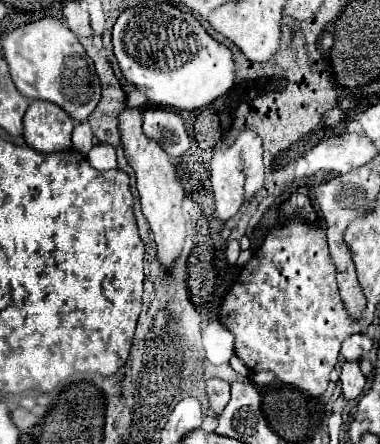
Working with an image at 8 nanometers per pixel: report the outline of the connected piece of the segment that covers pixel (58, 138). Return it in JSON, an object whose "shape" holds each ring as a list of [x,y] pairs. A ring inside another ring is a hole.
{"shape":[[[34,100],[24,114],[24,140],[38,152],[64,152],[72,148],[72,118],[52,102]]]}

